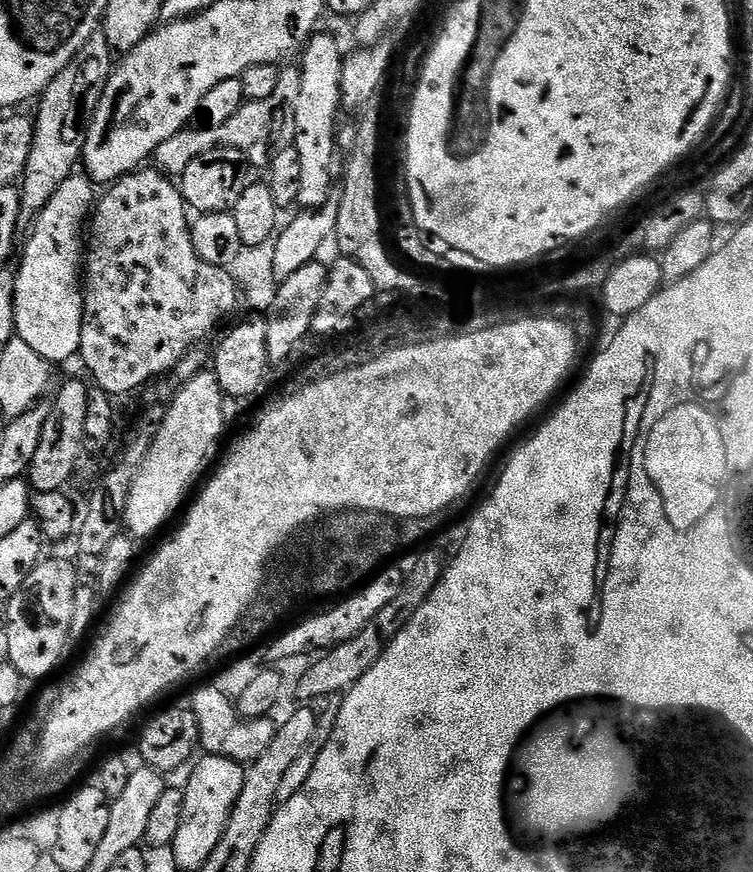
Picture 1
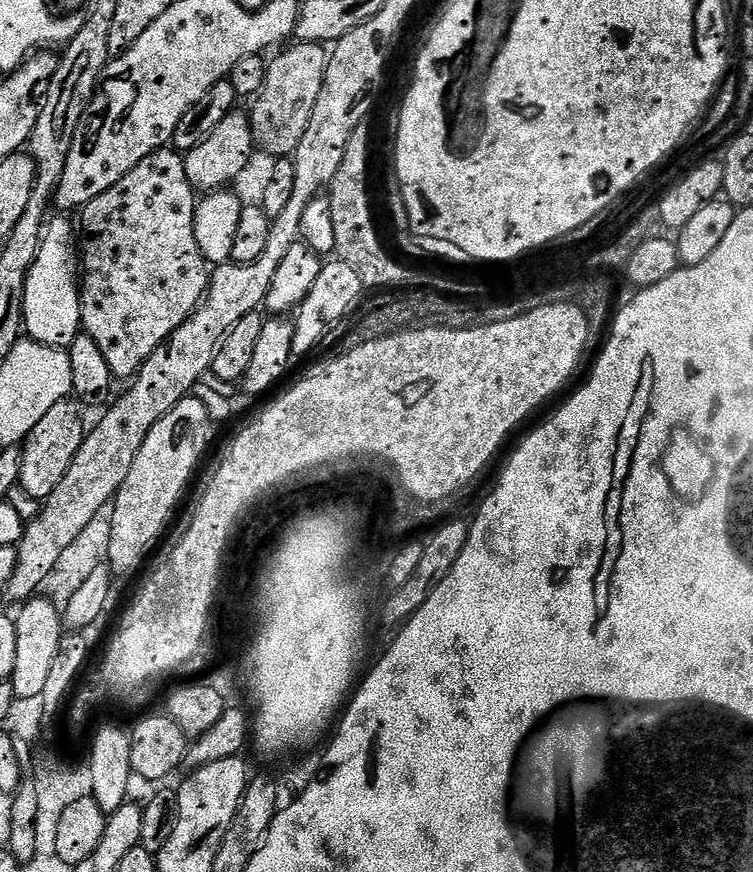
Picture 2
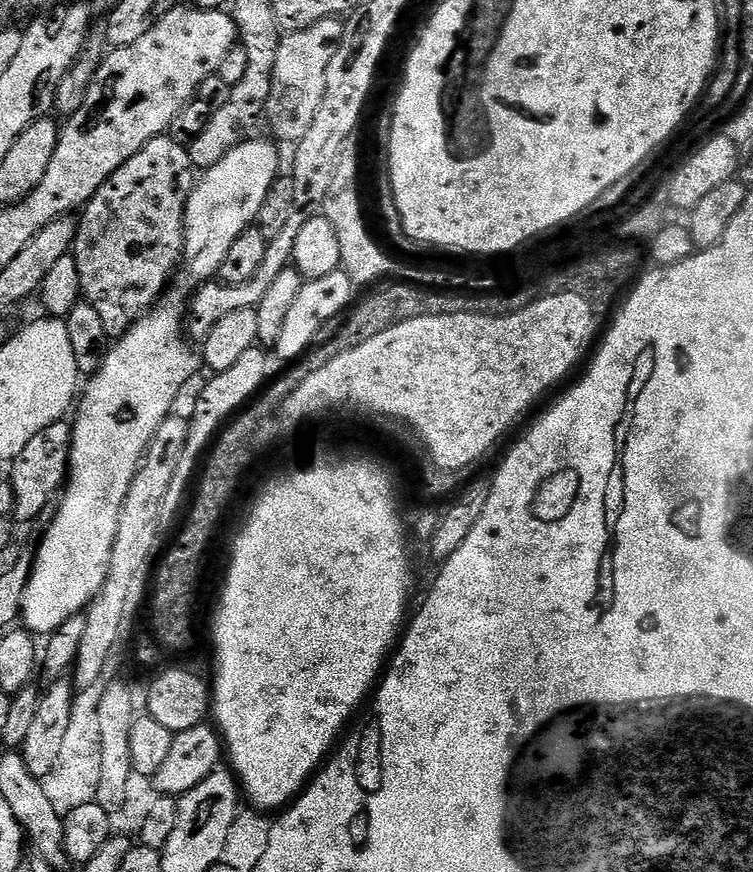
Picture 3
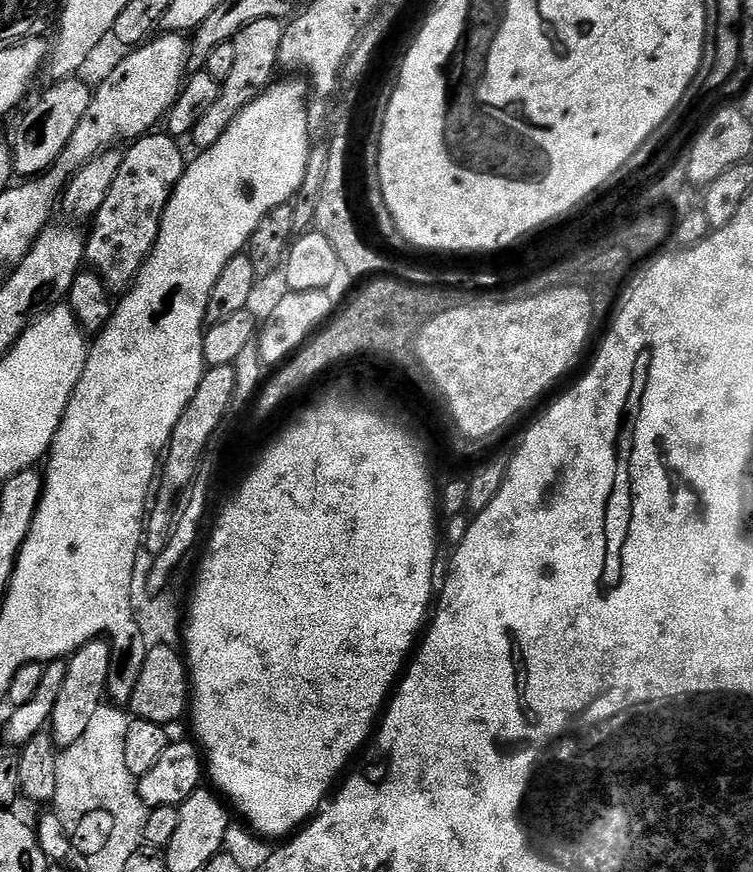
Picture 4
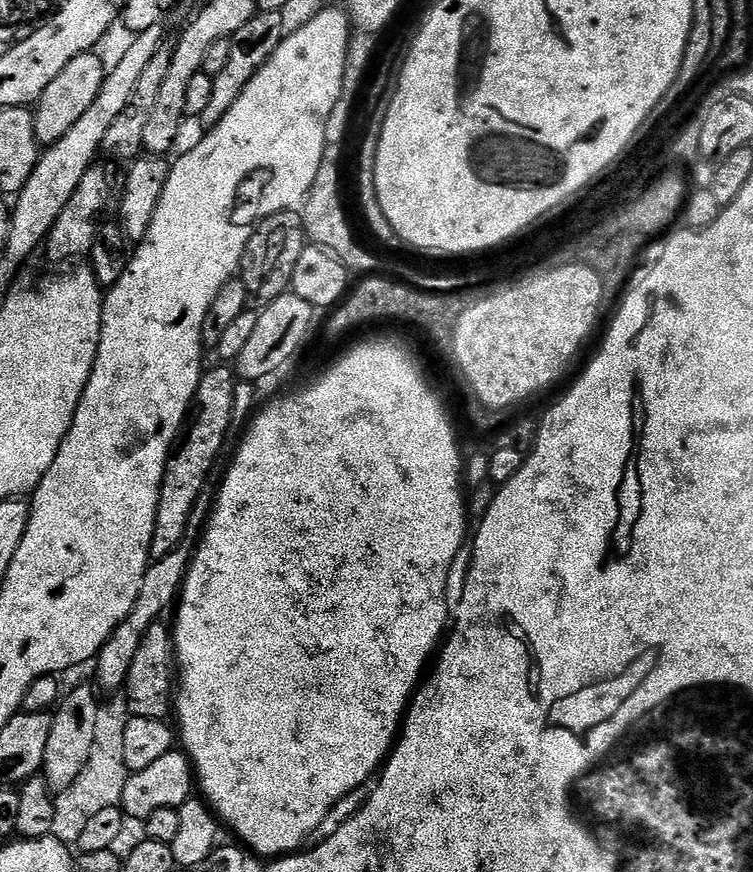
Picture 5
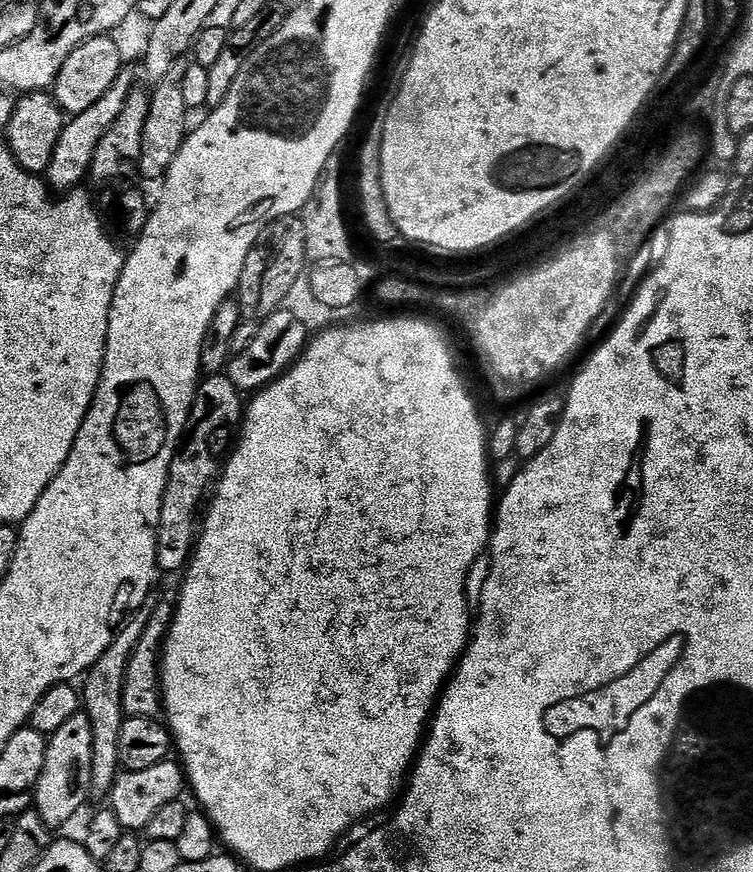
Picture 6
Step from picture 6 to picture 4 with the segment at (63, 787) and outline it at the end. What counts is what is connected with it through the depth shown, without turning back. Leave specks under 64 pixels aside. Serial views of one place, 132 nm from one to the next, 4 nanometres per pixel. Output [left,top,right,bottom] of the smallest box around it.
[50,639,113,749]

